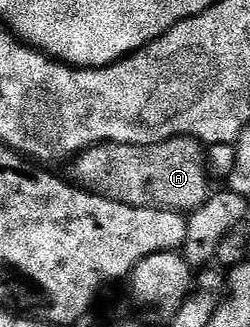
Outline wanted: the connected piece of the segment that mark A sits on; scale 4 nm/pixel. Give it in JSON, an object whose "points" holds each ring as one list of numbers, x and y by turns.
{"points":[[174,137,152,145,105,143,83,150,74,158,75,177,89,193,133,207,172,209,190,215,208,199,207,157,204,146,194,137]]}

